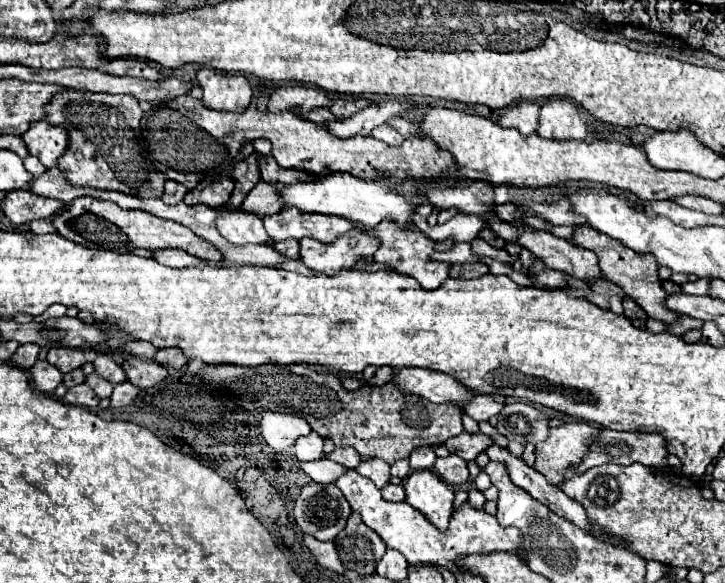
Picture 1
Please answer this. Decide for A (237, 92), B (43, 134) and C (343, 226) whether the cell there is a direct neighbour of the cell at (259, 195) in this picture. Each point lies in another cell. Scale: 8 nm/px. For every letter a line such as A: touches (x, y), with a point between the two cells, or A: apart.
A: apart
B: apart
C: touches (274, 213)

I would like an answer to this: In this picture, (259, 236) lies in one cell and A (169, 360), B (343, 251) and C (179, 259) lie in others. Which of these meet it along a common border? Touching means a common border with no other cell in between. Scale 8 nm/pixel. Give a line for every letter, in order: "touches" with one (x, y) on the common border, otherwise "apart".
A: apart
B: apart
C: apart

